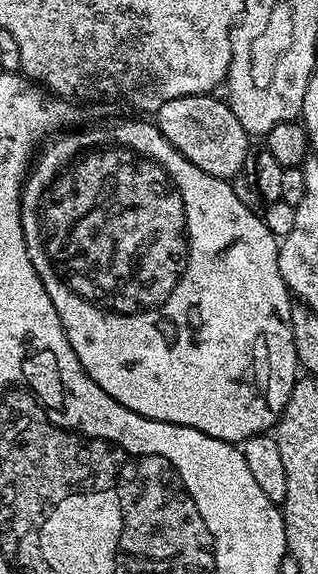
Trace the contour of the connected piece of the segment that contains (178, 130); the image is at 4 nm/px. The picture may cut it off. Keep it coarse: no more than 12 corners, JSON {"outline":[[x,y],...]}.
{"outline":[[222,97],[154,111],[161,136],[201,172],[242,175],[249,135]]}

